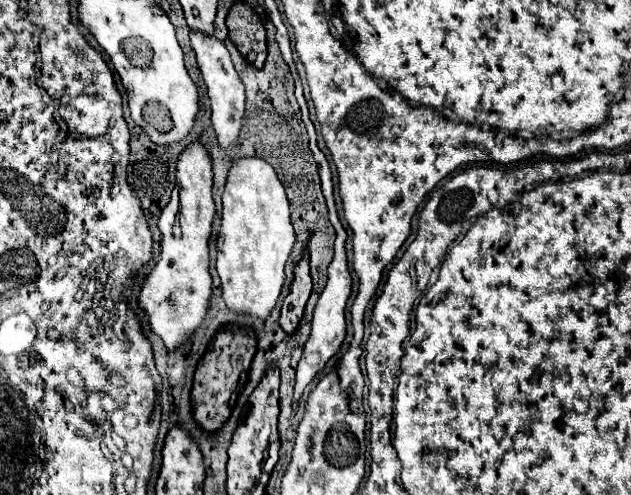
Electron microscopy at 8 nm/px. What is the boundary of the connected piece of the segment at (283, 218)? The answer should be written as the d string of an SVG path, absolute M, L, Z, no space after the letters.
M246 157L234 163L226 179L222 207L224 209L218 233L218 261L216 261L216 269L222 279L222 299L226 301L226 307L232 313L266 319L282 293L282 285L286 279L284 265L296 243L296 231L290 223L290 205L272 165L258 157Z

